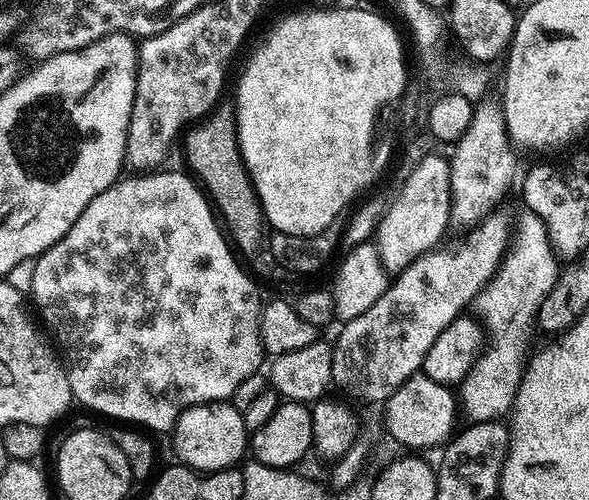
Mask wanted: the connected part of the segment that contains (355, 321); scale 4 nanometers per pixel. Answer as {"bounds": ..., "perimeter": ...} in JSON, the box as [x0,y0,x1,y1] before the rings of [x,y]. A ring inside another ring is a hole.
{"bounds":[331,215,509,403],"perimeter":[[[493,215],[483,223],[475,235],[471,246],[461,250],[460,253],[432,251],[424,257],[418,257],[388,284],[381,299],[377,299],[377,303],[373,303],[369,311],[361,311],[361,315],[342,322],[343,330],[340,331],[339,338],[333,341],[331,351],[333,355],[331,380],[336,390],[344,389],[349,396],[356,397],[359,401],[385,403],[389,395],[393,395],[393,391],[397,391],[397,387],[405,383],[405,379],[422,370],[425,354],[429,351],[429,347],[433,347],[437,335],[441,335],[441,331],[445,331],[445,327],[449,327],[453,319],[460,317],[466,310],[463,309],[466,305],[468,308],[474,302],[475,296],[499,268],[499,262],[509,244],[509,225],[506,225],[498,215]]]}

